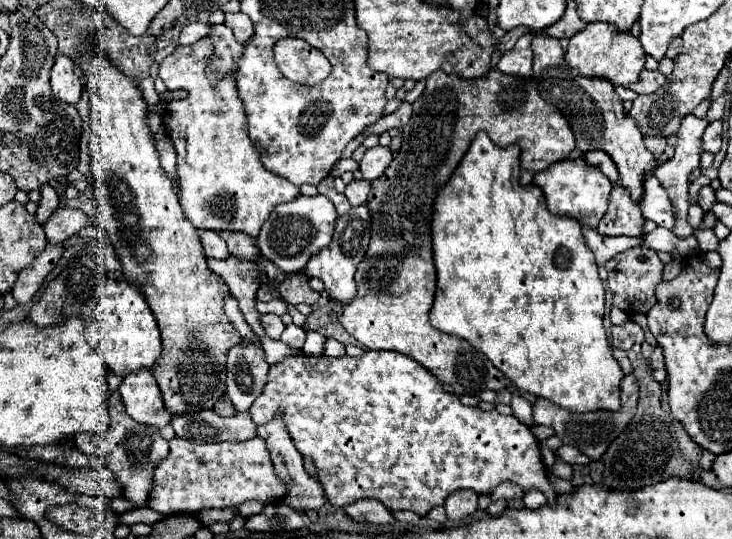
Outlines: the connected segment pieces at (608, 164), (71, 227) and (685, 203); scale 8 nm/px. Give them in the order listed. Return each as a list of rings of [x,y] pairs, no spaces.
[[[592,151],[592,153],[586,153],[584,159],[588,159],[592,165],[600,167],[600,169],[606,173],[606,177],[610,177],[612,183],[618,183],[618,181],[620,181],[618,169],[616,169],[614,161],[608,157],[608,153],[604,153],[604,151]]]
[[[60,207],[46,221],[44,231],[46,231],[46,237],[48,237],[50,243],[62,243],[88,225],[92,225],[92,221],[84,211]]]
[[[688,115],[688,117],[684,117],[684,121],[682,121],[682,127],[680,127],[680,131],[678,131],[678,143],[676,143],[676,151],[674,151],[674,157],[670,157],[668,161],[664,161],[662,165],[658,165],[658,169],[656,169],[656,177],[658,177],[658,181],[664,185],[664,189],[668,189],[668,195],[670,195],[670,199],[672,199],[672,205],[674,205],[674,209],[676,209],[676,227],[674,227],[674,235],[678,237],[678,239],[686,239],[686,237],[690,237],[694,231],[692,231],[692,227],[688,225],[688,221],[686,221],[686,217],[688,217],[688,207],[690,207],[690,201],[688,201],[688,185],[690,185],[690,181],[688,181],[688,177],[690,177],[690,173],[700,165],[700,153],[702,153],[702,149],[700,149],[700,137],[702,137],[702,133],[704,133],[704,129],[708,127],[708,121],[706,119],[696,119],[694,115]]]

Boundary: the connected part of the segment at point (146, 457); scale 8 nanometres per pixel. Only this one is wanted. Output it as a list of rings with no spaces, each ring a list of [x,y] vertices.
[[[118,391],[110,393],[108,411],[110,411],[108,431],[96,433],[96,435],[92,435],[92,433],[76,435],[76,439],[74,439],[76,449],[82,453],[90,453],[90,455],[104,455],[106,467],[116,473],[116,479],[124,487],[124,499],[136,503],[138,507],[146,507],[148,493],[152,487],[152,469],[154,469],[156,461],[162,461],[168,455],[168,441],[162,439],[156,425],[144,425],[144,423],[138,423],[132,417],[128,417],[128,413],[124,413]]]

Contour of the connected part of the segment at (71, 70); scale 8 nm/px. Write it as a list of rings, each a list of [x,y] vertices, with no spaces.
[[[56,55],[54,67],[52,67],[52,77],[50,77],[50,87],[52,95],[76,105],[82,95],[82,79],[76,73],[76,65],[70,57],[66,55]]]

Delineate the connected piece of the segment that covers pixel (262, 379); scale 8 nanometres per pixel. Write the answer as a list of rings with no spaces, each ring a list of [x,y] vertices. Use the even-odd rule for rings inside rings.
[[[244,341],[228,353],[228,389],[236,411],[248,411],[250,405],[262,395],[266,385],[268,365],[260,353],[260,341],[244,345]]]

